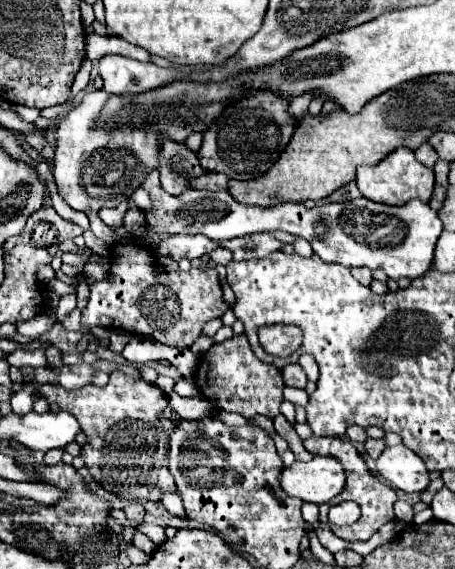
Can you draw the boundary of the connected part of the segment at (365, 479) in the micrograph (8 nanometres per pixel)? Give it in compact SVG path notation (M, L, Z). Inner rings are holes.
M311 435L311 437L309 437L307 441L303 441L303 443L305 443L305 449L307 449L309 453L313 453L313 455L337 457L337 459L341 461L345 473L347 473L345 491L339 493L333 501L329 501L329 503L325 503L325 505L319 507L319 521L325 523L325 525L329 525L329 529L331 529L337 537L341 537L341 539L345 539L345 541L367 541L367 539L369 539L373 533L377 533L385 523L389 523L389 521L395 519L395 515L393 515L393 505L395 505L395 501L397 501L395 491L393 491L389 485L381 483L381 481L367 469L367 465L365 465L363 457L361 457L361 453L353 447L353 443L343 441L343 439L337 439L337 437L315 437L315 435ZM348 500L355 501L355 503L361 507L361 517L359 517L359 521L355 521L353 525L347 525L347 527L331 525L329 519L327 519L329 507L331 507L331 505L337 505L337 503L341 503L341 501Z

